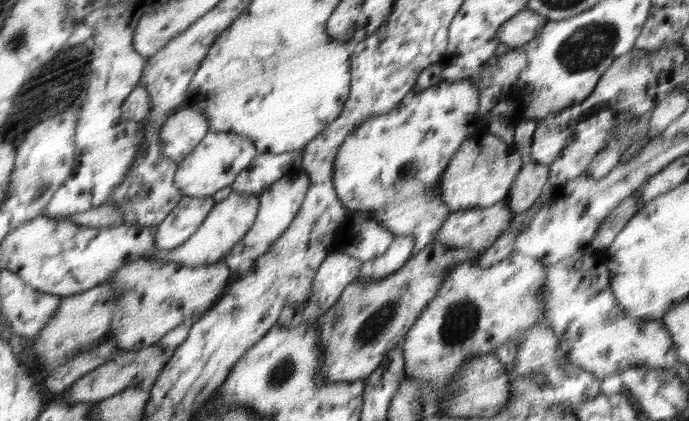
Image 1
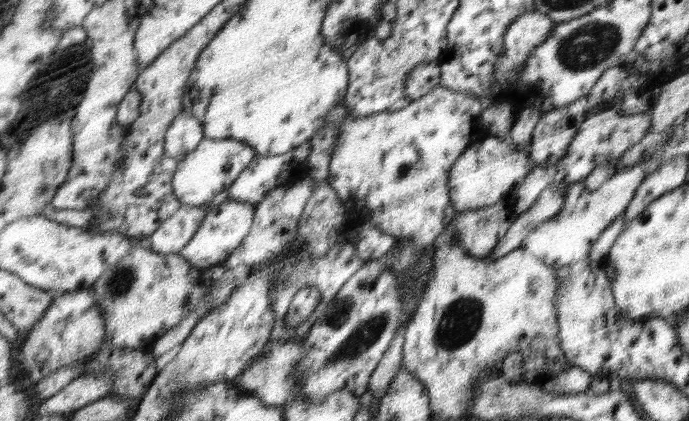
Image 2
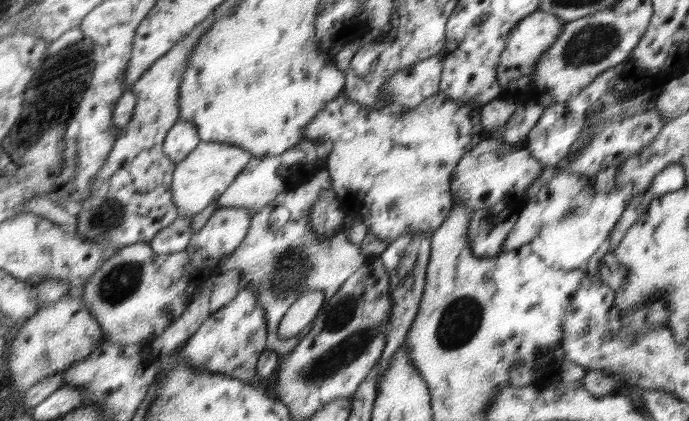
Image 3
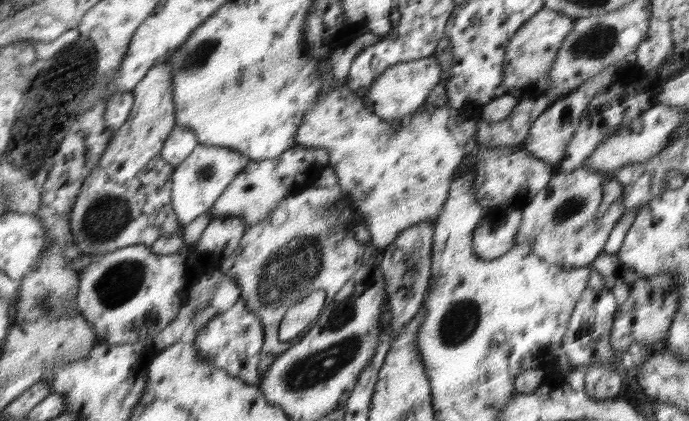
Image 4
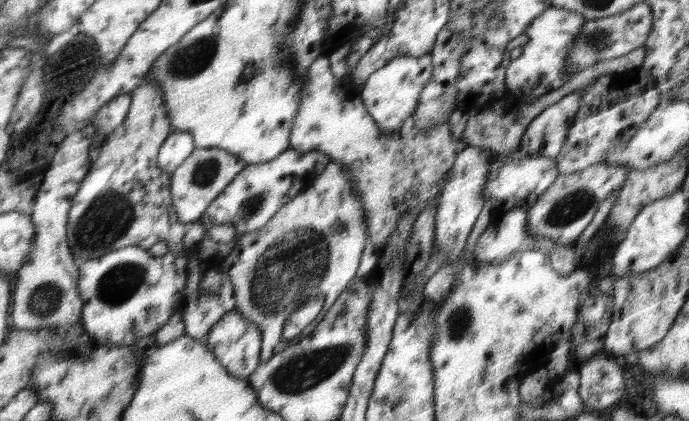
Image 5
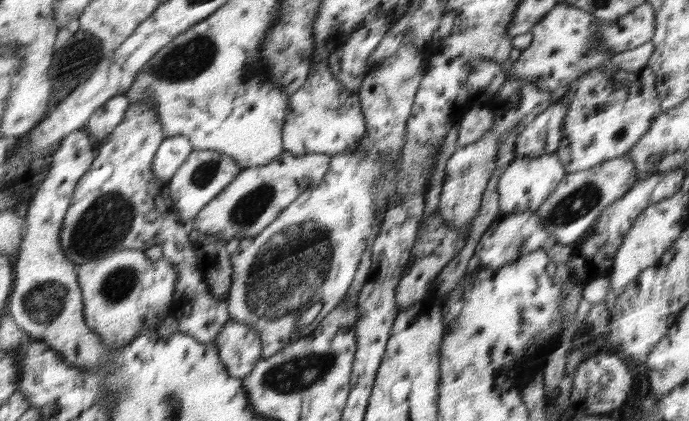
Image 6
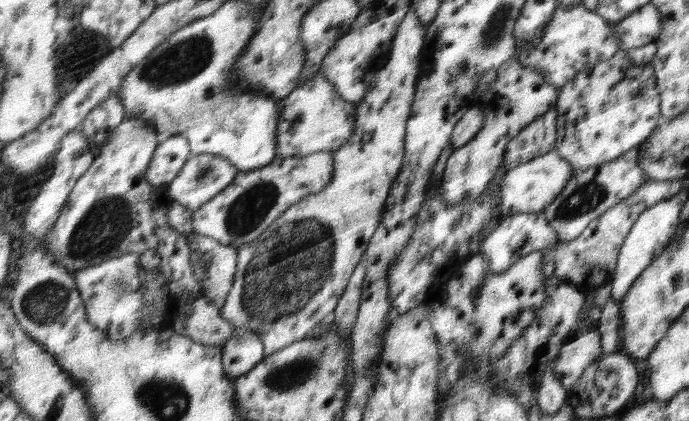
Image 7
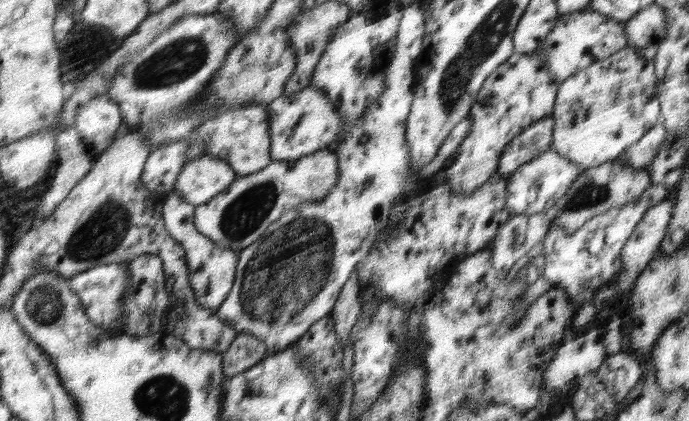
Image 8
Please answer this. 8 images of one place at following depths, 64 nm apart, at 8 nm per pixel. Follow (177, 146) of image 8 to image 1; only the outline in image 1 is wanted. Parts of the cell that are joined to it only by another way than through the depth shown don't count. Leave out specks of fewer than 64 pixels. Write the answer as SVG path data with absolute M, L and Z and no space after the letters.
M181 107L159 130L160 153L176 163L182 162L206 137L209 129L205 112L198 108Z

